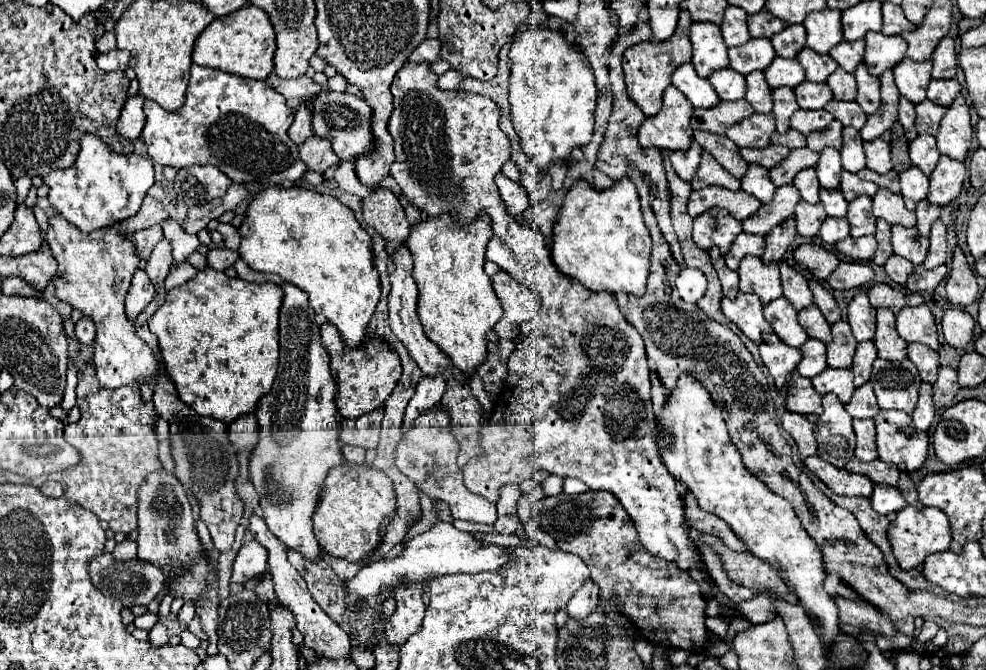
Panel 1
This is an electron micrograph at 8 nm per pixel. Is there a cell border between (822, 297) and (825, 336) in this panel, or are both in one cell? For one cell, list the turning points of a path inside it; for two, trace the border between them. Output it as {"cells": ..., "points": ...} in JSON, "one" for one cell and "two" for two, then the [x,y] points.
{"cells":"two","points":[[813,303],[822,311],[824,318],[826,318],[826,320],[831,325]]}

